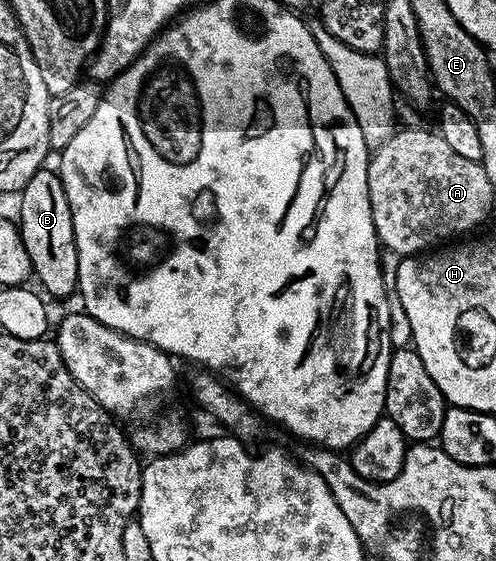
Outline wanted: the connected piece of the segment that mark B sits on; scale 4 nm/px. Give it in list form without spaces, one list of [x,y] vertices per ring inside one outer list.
[[[41,169],[26,181],[23,191],[19,192],[20,236],[30,253],[32,274],[35,282],[40,282],[46,290],[58,298],[64,299],[78,287],[78,249],[74,237],[74,221],[70,213],[70,201],[55,170]]]

